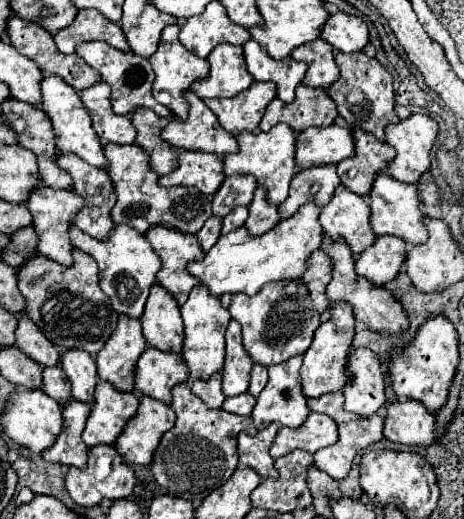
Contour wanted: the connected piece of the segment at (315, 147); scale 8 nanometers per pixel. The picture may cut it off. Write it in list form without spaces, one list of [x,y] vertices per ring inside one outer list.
[[[336,124],[326,128],[308,128],[296,136],[296,166],[300,170],[324,164],[338,164],[354,154],[350,128]]]

